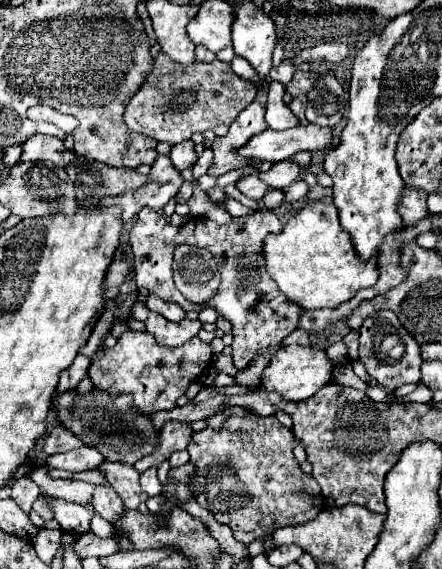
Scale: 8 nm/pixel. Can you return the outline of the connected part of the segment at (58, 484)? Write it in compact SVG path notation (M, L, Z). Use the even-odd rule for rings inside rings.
M47 465L35 467L27 477L49 497L61 497L61 499L81 503L81 505L91 503L93 485L85 481L75 481L75 479L55 479L49 475Z

